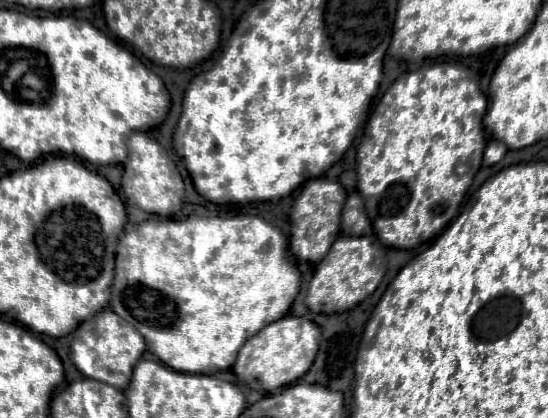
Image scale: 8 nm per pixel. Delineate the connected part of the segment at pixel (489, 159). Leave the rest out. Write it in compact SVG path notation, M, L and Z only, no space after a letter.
M490 140L487 143L483 161L483 166L492 166L502 161L503 157L507 152L507 147L502 143L502 141L498 140Z

